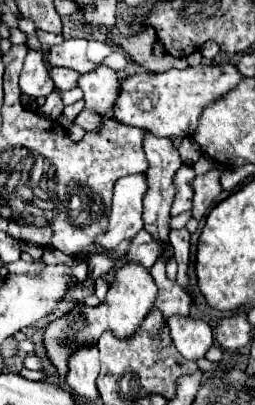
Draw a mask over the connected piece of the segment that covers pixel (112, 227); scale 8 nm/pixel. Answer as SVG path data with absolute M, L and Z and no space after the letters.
M130 174L116 182L108 232L98 236L102 248L116 248L122 240L132 238L144 228L142 200L146 190L146 174Z

